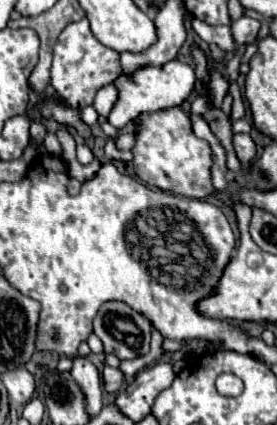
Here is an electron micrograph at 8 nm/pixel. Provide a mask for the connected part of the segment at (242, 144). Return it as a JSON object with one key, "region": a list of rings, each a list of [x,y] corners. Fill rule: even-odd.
{"region":[[[234,134],[232,142],[234,142],[234,150],[236,150],[238,160],[240,160],[244,166],[250,166],[250,162],[252,162],[254,156],[256,156],[256,146],[254,146],[252,138],[250,138],[248,134]]]}

